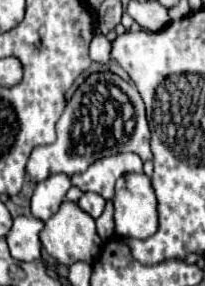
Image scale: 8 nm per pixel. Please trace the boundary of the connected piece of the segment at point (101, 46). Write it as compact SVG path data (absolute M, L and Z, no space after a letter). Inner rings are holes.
M93 37L91 45L89 45L89 55L91 55L93 61L107 63L111 59L109 51L111 51L111 45L109 45L107 37Z

